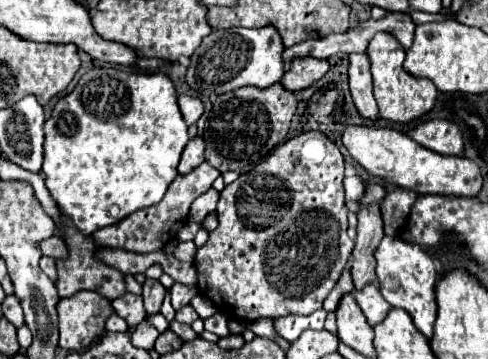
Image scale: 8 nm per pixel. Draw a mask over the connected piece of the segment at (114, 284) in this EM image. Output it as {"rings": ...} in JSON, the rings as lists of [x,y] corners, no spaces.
{"rings":[[[61,212],[61,224],[63,224],[63,230],[61,230],[59,236],[65,240],[69,256],[57,260],[57,281],[55,285],[57,292],[59,292],[59,298],[67,298],[67,296],[71,296],[79,290],[93,290],[107,300],[115,300],[115,298],[123,296],[127,292],[123,272],[119,272],[113,266],[107,266],[105,262],[95,258],[95,252],[99,250],[99,246],[95,244],[93,236],[79,234],[79,230],[75,230],[71,218],[67,218],[67,214],[63,214],[63,212]]]}

